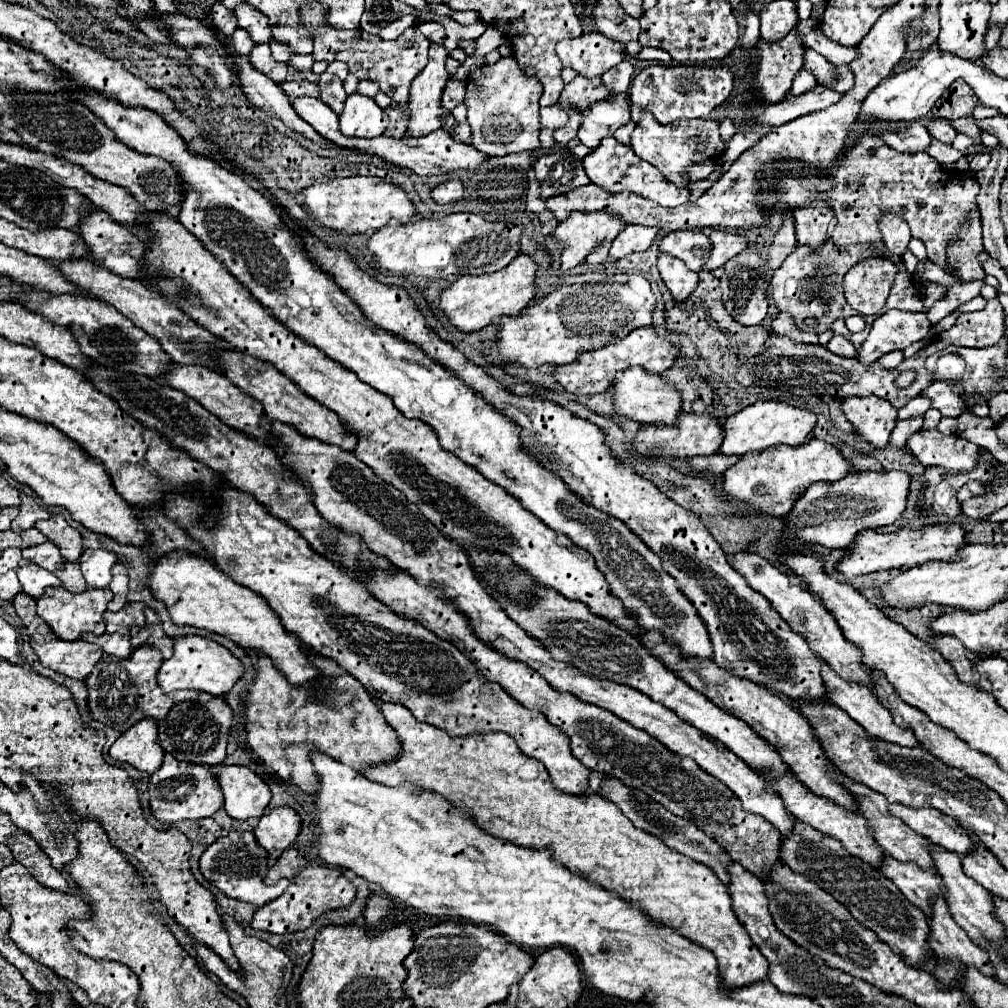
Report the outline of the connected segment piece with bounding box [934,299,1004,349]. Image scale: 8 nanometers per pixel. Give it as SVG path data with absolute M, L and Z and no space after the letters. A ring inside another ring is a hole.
M998 299L988 301L986 309L974 313L962 313L954 327L940 333L934 339L936 349L944 349L948 345L964 345L964 347L986 347L1000 341L1004 333L1004 313Z

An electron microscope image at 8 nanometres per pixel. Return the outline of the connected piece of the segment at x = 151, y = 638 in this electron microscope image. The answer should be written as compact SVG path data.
M146 623L144 627L132 627L130 635L132 635L132 645L134 647L152 645L152 647L156 647L156 649L162 651L164 659L170 659L172 653L174 653L172 651L174 641L162 631L160 623Z

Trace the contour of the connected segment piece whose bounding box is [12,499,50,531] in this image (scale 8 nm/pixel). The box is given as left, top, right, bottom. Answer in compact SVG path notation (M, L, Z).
M24 499L22 505L20 505L20 515L12 521L12 531L30 529L30 527L34 527L36 521L48 519L48 517L50 517L50 513L48 513L44 507L40 507L40 505L38 505L36 501L32 501L32 499Z

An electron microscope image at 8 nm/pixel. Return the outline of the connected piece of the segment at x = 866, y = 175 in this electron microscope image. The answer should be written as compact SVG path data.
M862 133L860 139L848 147L844 163L836 165L836 179L832 185L816 191L830 199L834 217L838 219L838 225L832 231L838 249L856 243L882 243L878 217L882 211L894 211L906 219L912 237L926 245L928 259L942 269L948 269L944 249L954 241L954 233L958 231L958 225L966 221L966 213L976 209L978 181L974 181L974 177L962 177L960 171L942 171L940 163L928 153L900 153Z

